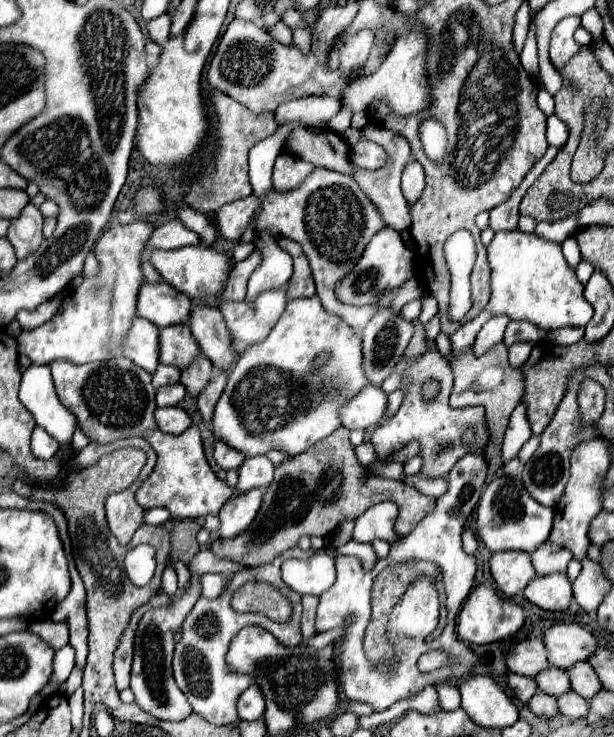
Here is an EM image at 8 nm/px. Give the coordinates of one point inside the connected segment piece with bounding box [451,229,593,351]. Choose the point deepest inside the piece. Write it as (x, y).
(530, 280)

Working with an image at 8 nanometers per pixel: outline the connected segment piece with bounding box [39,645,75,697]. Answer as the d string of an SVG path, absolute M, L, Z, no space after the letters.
M69 645L63 647L63 649L59 649L59 651L55 653L55 657L53 657L53 675L51 675L49 683L41 689L39 695L41 695L41 697L49 697L49 695L57 693L59 685L67 681L73 665L75 665L75 651L73 651Z

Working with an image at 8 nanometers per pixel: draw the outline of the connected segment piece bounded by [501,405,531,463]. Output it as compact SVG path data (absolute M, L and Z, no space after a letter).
M517 405L515 411L511 413L507 431L505 431L505 439L503 439L503 461L509 463L521 449L521 445L531 437L531 429L529 423L525 419L525 405Z

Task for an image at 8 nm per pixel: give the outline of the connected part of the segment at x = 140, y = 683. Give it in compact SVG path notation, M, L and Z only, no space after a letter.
M191 573L191 579L181 595L173 597L171 603L167 603L165 607L149 609L137 625L137 635L133 645L133 665L131 665L131 689L135 693L135 703L157 719L181 721L189 717L191 713L191 705L187 703L185 695L179 691L179 687L173 681L171 659L173 659L173 645L175 645L173 633L183 625L187 613L193 609L195 601L201 597L199 579L201 577L197 573Z

